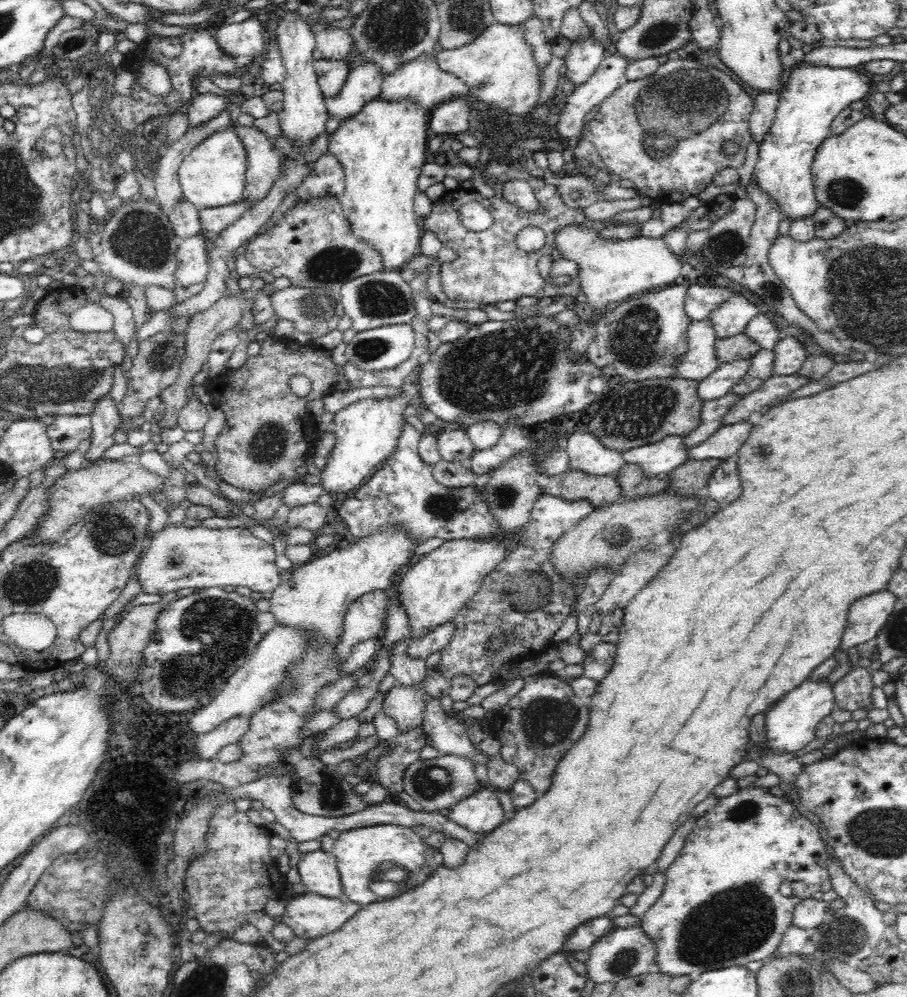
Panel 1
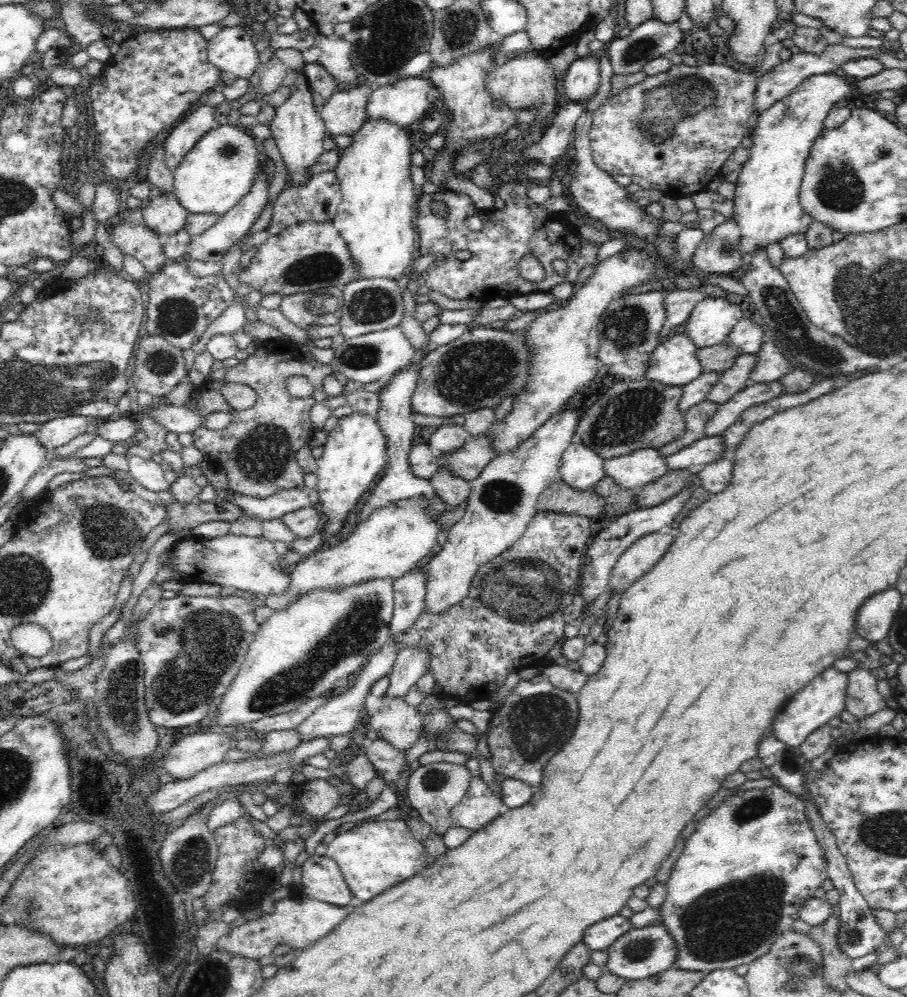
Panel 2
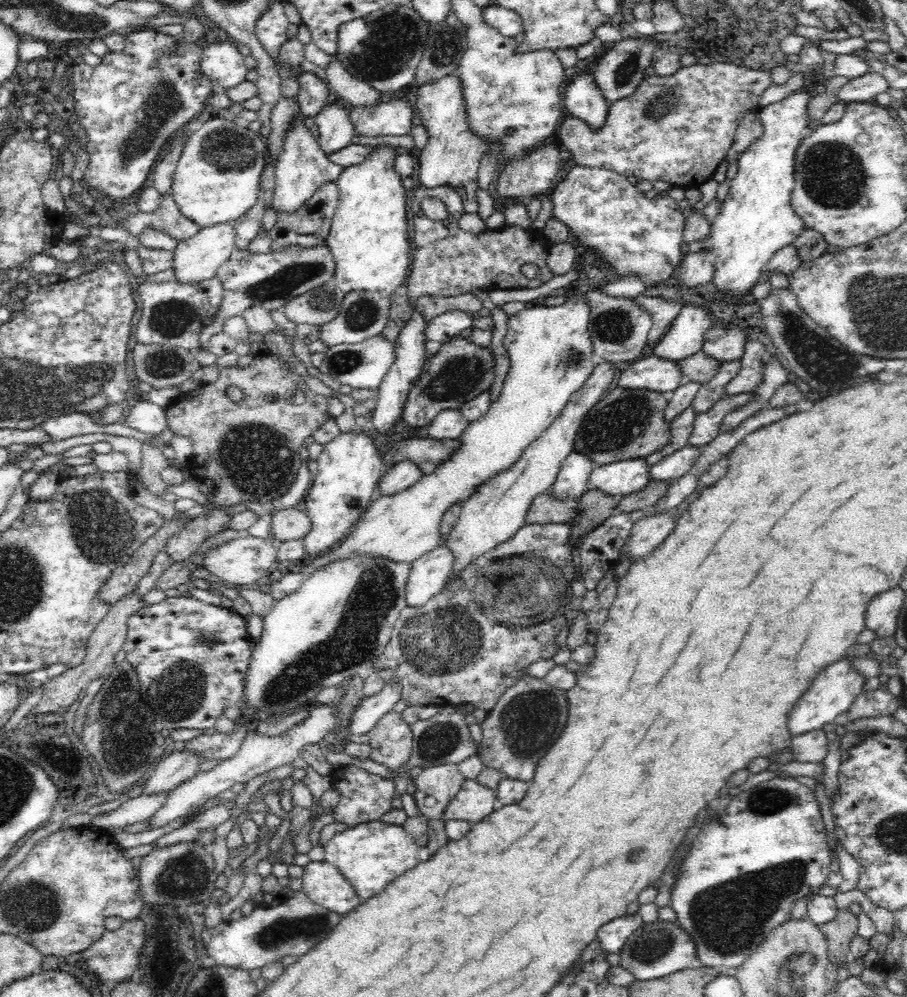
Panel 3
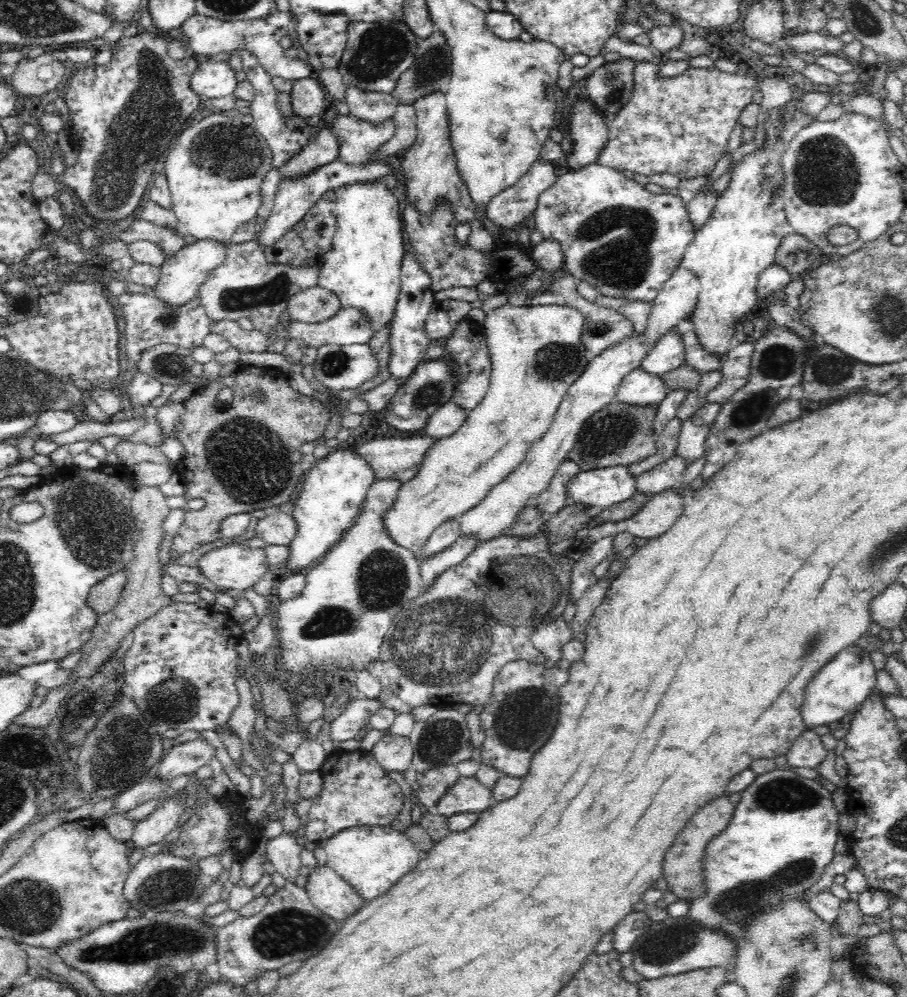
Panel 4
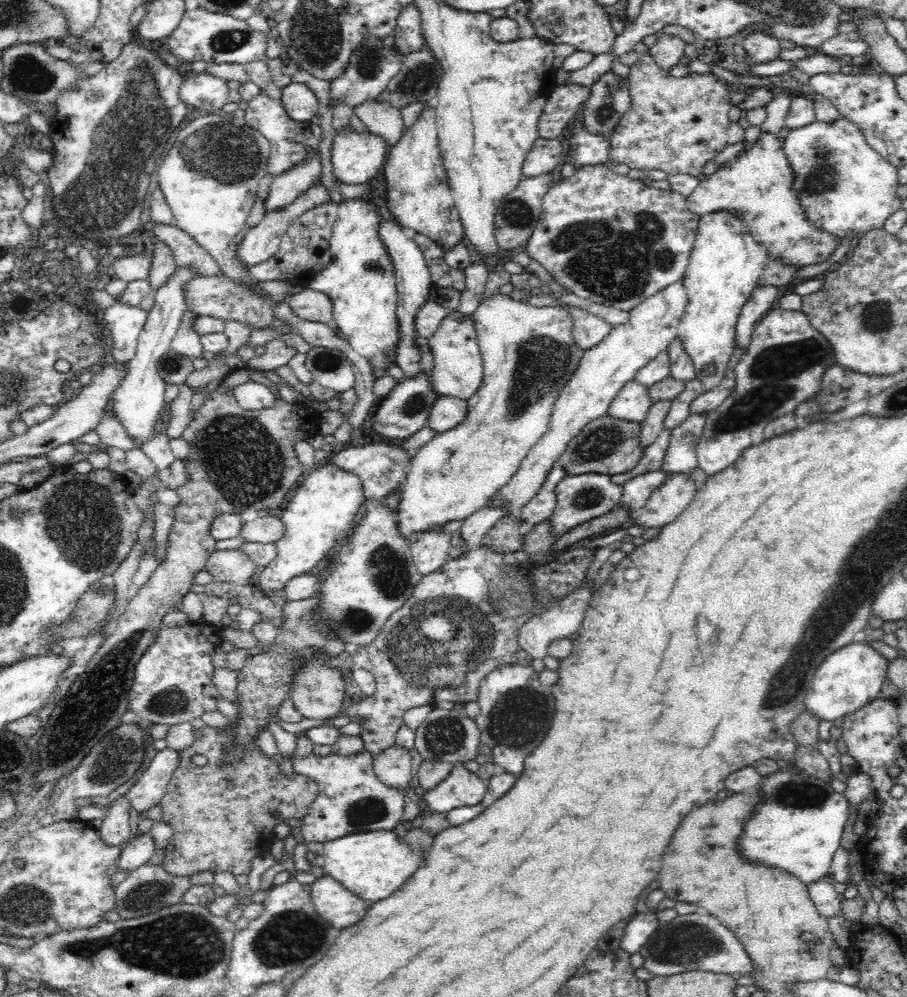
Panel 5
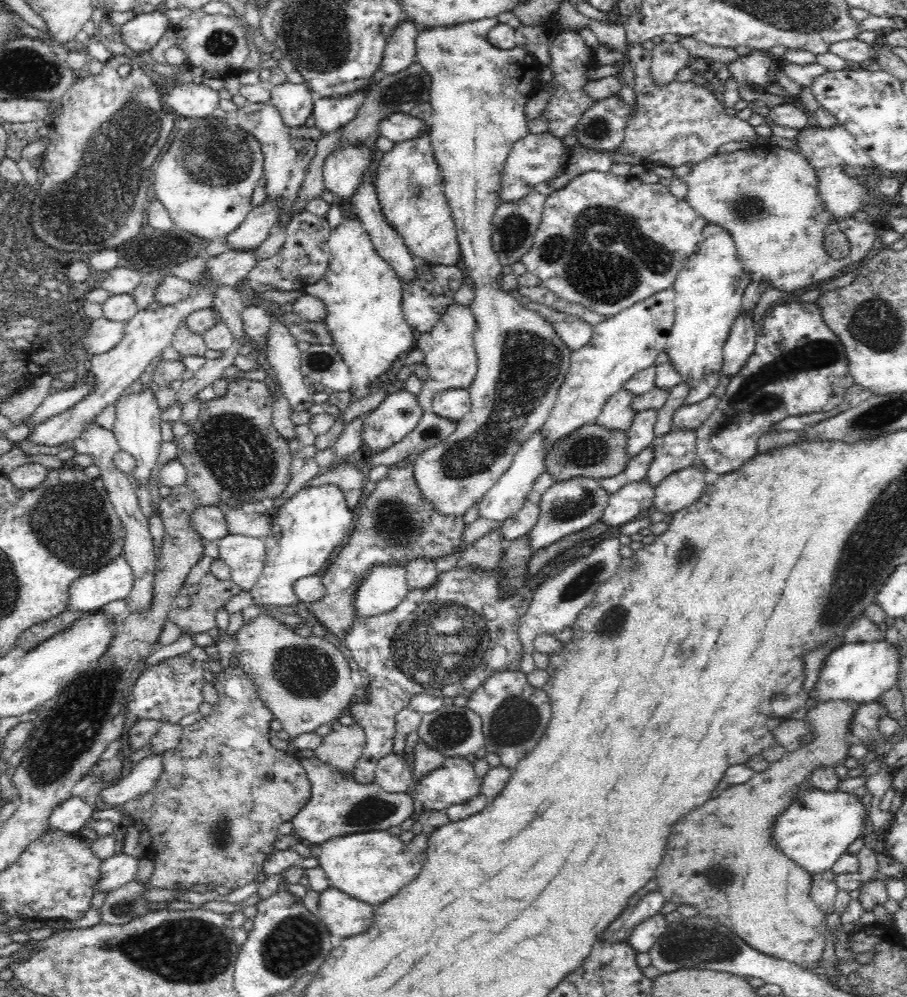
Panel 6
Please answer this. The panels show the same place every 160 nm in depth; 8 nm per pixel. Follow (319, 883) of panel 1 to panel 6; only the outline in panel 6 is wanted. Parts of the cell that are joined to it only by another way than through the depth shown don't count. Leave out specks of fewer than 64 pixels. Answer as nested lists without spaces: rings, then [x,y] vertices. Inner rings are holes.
[[[332,886],[319,894],[318,906],[318,917],[331,935],[340,938],[367,931],[376,909],[375,905],[360,902]]]

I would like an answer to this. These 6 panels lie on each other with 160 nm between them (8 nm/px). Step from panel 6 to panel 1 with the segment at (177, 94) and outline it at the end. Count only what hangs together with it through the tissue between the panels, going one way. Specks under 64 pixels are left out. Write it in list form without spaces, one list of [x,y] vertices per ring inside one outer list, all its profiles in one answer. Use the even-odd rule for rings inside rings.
[[[253,15],[246,20],[240,19],[238,23],[222,23],[215,38],[218,47],[234,59],[250,56],[253,60],[264,48],[265,29],[258,16]]]

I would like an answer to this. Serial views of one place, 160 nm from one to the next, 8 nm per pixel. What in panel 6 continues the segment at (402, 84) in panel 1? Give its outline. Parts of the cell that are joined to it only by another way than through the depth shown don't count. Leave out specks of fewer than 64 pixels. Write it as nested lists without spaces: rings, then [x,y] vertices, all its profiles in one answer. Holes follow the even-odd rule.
[[[340,145],[324,160],[324,185],[338,200],[350,198],[356,192],[362,176],[372,164],[372,149],[362,145]]]

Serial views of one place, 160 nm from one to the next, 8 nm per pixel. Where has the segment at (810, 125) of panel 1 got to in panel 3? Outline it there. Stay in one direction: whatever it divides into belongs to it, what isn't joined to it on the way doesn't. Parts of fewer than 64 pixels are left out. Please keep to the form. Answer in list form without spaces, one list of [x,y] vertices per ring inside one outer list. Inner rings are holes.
[[[803,86],[801,89],[798,89],[789,96],[786,96],[783,100],[758,109],[759,119],[764,127],[763,134],[754,141],[754,144],[748,146],[748,148],[740,154],[738,160],[736,161],[738,164],[738,170],[734,178],[728,182],[729,193],[721,204],[718,216],[716,216],[716,218],[714,218],[714,222],[712,222],[709,236],[701,242],[691,243],[685,247],[685,251],[690,254],[694,254],[694,252],[704,252],[704,250],[707,250],[707,252],[711,252],[711,254],[715,256],[713,262],[716,268],[716,273],[714,274],[712,282],[715,284],[718,291],[733,298],[734,296],[741,298],[746,295],[750,295],[752,288],[754,288],[759,281],[763,280],[764,266],[766,266],[766,264],[773,258],[774,254],[776,254],[778,250],[784,248],[784,246],[791,244],[807,228],[804,221],[800,218],[800,215],[796,215],[796,211],[792,209],[792,205],[790,205],[790,194],[792,194],[792,190],[794,190],[794,156],[796,156],[796,150],[798,150],[798,146],[802,144],[802,140],[804,140],[804,138],[806,138],[806,136],[808,136],[808,134],[812,131],[808,127],[808,124],[810,124],[810,120],[808,119],[808,102],[810,102],[810,98],[813,96],[812,91],[808,90],[810,90],[810,87]]]

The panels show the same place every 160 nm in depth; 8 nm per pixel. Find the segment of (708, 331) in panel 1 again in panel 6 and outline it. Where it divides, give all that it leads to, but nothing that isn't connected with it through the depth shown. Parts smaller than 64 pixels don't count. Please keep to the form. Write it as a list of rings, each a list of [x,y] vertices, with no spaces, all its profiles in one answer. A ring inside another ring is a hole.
[[[624,388],[616,394],[612,394],[606,400],[606,404],[604,404],[604,408],[602,408],[602,412],[595,422],[604,429],[626,431],[632,426],[632,420],[637,413],[632,409],[634,397],[632,392]]]

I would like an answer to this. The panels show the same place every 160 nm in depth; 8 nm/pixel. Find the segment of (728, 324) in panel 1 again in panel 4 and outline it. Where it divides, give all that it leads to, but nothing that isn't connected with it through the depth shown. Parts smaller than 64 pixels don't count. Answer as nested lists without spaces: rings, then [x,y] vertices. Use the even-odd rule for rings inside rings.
[[[674,327],[655,342],[642,360],[640,368],[653,376],[661,377],[670,370],[680,368],[684,360],[684,343],[680,331]]]

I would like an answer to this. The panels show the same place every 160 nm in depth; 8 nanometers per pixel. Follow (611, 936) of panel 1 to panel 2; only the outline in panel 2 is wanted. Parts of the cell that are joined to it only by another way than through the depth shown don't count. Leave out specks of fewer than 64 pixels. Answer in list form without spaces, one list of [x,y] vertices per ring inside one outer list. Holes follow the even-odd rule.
[[[659,923],[628,930],[626,934],[620,935],[620,938],[617,938],[607,948],[607,951],[608,959],[602,968],[628,981],[637,981],[668,969],[677,968],[675,966],[676,943],[664,926]]]

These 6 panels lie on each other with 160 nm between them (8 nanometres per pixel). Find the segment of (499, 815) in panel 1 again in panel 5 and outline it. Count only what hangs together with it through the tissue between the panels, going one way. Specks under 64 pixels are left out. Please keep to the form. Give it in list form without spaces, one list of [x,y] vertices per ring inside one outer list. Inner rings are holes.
[[[454,762],[452,766],[453,772],[439,786],[421,793],[430,811],[447,813],[462,806],[476,806],[486,795],[485,780],[464,768],[463,762]]]

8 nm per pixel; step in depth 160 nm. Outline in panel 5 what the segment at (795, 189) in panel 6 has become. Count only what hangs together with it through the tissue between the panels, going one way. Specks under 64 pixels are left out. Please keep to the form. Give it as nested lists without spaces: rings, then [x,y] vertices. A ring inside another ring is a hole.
[[[776,91],[773,99],[765,106],[767,117],[761,127],[761,134],[750,150],[743,151],[732,157],[725,165],[718,167],[717,171],[711,175],[700,178],[698,186],[692,194],[687,196],[687,207],[690,212],[702,217],[716,211],[730,211],[734,216],[744,219],[744,223],[749,227],[749,231],[755,240],[767,248],[769,260],[779,258],[783,264],[804,268],[808,265],[829,261],[835,252],[840,241],[832,235],[824,233],[820,229],[812,226],[805,217],[803,208],[798,202],[795,191],[795,180],[793,170],[789,165],[785,152],[783,151],[783,134],[785,133],[784,120],[790,112],[792,97],[786,93]]]

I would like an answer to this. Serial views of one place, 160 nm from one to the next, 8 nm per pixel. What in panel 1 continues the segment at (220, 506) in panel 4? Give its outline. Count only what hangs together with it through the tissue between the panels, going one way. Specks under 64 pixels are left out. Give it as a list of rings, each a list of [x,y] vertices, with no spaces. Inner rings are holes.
[[[262,335],[258,339],[261,344],[258,355],[249,356],[242,368],[228,369],[222,375],[210,378],[206,384],[208,394],[212,397],[211,403],[222,410],[226,417],[222,432],[215,438],[217,460],[213,470],[220,480],[254,493],[283,479],[292,480],[306,475],[309,449],[320,438],[319,417],[307,411],[306,403],[309,400],[322,399],[334,391],[335,386],[341,381],[345,381],[344,368],[334,364],[331,351],[328,349],[318,349],[308,344],[301,345],[290,339],[275,339],[268,335]],[[294,376],[306,376],[312,383],[312,391],[303,397],[292,393],[289,381]]]

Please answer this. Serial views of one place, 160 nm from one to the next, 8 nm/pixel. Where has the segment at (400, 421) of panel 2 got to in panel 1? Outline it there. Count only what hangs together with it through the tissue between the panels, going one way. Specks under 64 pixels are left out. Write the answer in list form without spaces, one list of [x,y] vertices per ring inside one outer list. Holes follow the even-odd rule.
[[[405,422],[397,438],[396,448],[384,461],[381,470],[360,485],[354,496],[338,502],[332,513],[337,514],[347,524],[348,534],[354,538],[364,538],[374,534],[380,526],[397,524],[412,540],[456,540],[471,538],[486,540],[500,538],[504,531],[495,520],[488,501],[482,497],[484,491],[477,490],[474,484],[462,487],[443,487],[432,474],[432,465],[418,455],[420,434],[412,425]]]

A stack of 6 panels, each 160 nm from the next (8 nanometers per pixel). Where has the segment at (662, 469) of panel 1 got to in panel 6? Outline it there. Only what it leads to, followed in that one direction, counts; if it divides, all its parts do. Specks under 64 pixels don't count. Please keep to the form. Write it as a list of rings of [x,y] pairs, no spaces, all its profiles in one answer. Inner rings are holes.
[[[574,477],[567,481],[555,482],[543,494],[542,501],[538,504],[538,508],[541,510],[540,517],[527,534],[532,552],[539,551],[569,534],[601,520],[602,514],[608,506],[610,496],[611,494],[606,492],[600,485],[600,479]]]

